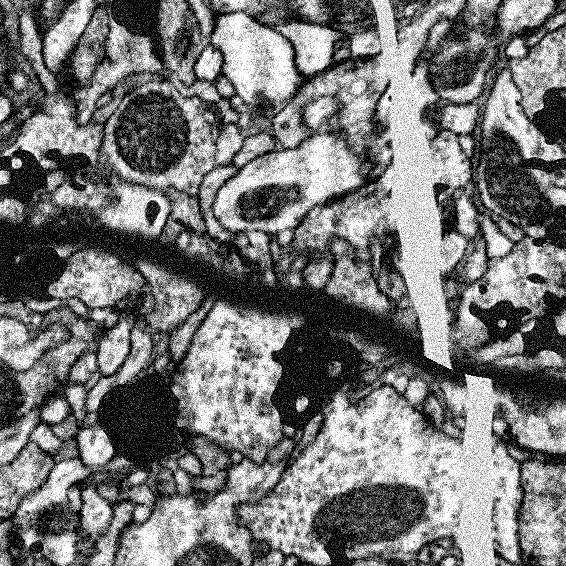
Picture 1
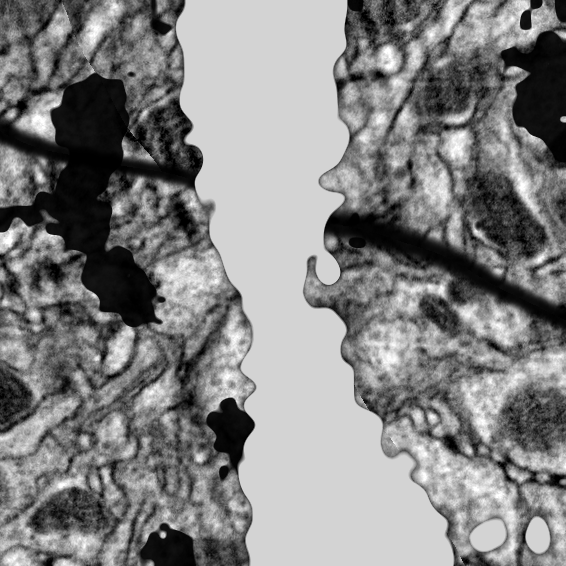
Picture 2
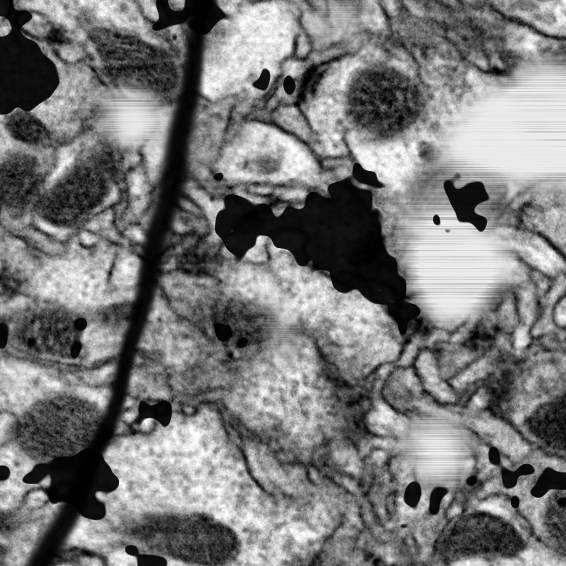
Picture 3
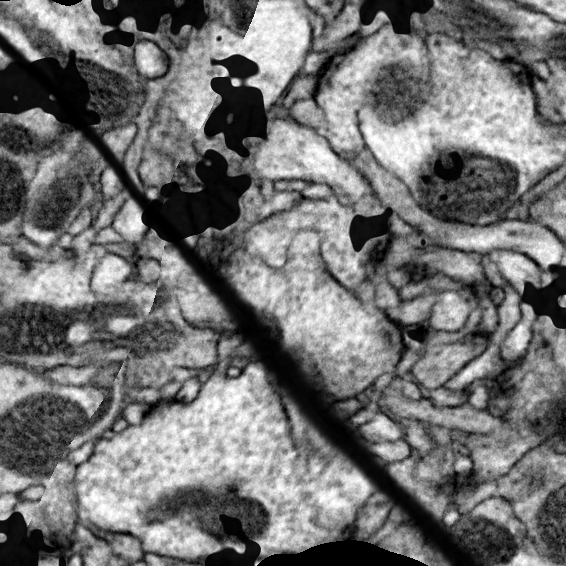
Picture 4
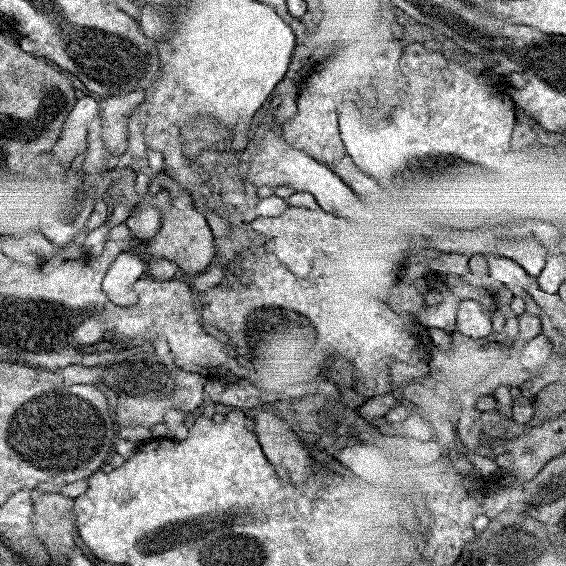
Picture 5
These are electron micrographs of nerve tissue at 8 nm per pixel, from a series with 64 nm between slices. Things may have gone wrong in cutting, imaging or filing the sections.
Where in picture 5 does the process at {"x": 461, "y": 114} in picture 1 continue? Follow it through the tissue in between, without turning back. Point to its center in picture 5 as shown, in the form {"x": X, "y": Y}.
{"x": 74, "y": 141}

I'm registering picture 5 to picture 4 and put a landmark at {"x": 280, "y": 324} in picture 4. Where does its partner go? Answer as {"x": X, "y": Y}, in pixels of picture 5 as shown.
{"x": 313, "y": 322}

